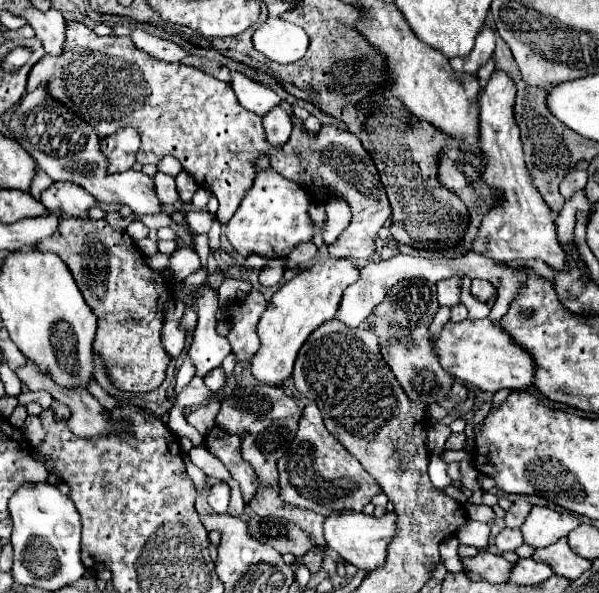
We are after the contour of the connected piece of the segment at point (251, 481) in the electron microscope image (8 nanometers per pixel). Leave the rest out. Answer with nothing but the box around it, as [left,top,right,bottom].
[205,425,257,503]

